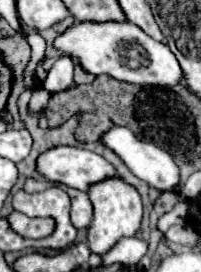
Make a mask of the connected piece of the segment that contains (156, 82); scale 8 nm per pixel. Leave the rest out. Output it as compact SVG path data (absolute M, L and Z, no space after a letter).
M76 20L62 34L58 34L52 46L68 54L84 72L94 76L112 76L122 82L140 86L174 86L182 80L182 70L176 56L164 42L156 42L136 24L122 22L80 22Z

